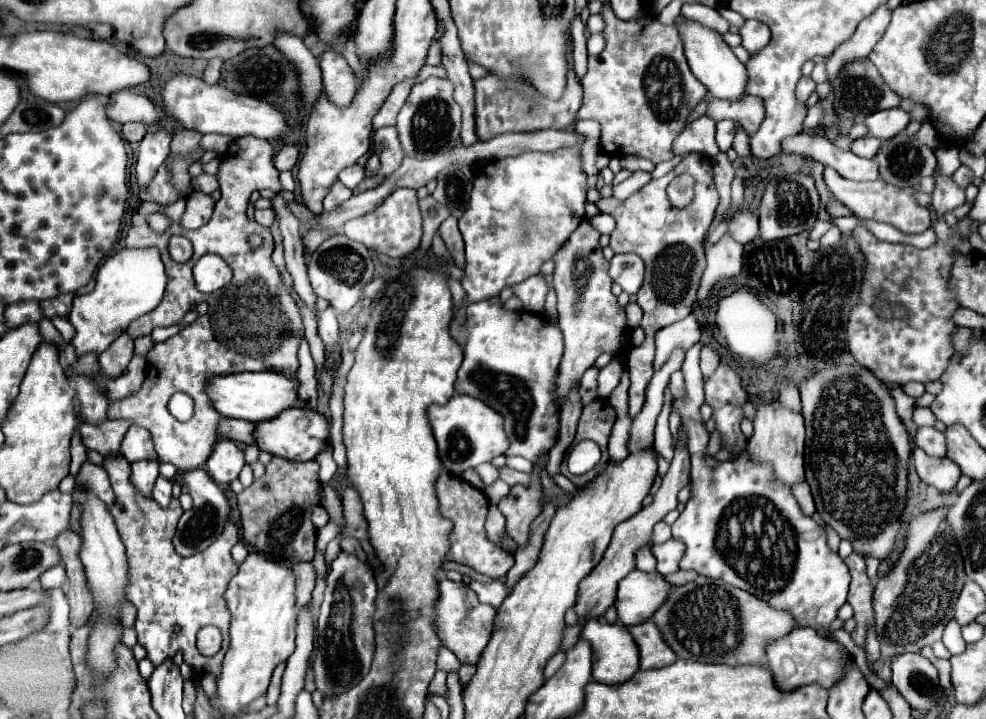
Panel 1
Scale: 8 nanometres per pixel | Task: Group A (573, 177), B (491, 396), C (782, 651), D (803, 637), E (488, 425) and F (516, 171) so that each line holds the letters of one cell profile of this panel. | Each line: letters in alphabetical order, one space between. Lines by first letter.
A F
B
C D
E

